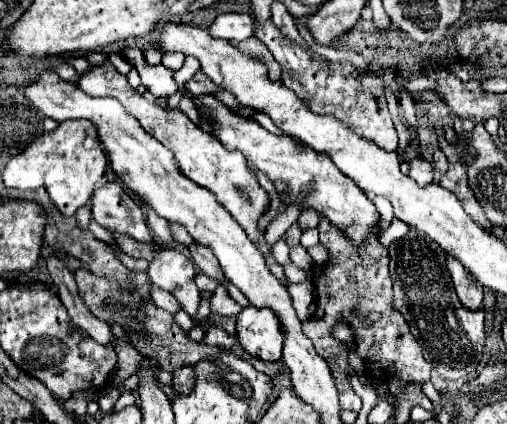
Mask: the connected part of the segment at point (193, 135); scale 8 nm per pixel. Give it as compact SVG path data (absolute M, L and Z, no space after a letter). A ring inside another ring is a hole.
M112 63L94 65L88 73L80 75L78 87L84 93L92 95L92 97L116 97L122 103L122 107L140 121L140 125L142 125L142 129L146 133L150 133L156 141L160 141L164 147L168 147L174 153L174 157L176 157L178 165L182 167L184 175L188 175L192 181L196 181L198 185L206 187L208 191L212 191L218 197L218 201L228 209L228 213L232 213L232 217L244 227L244 231L248 233L252 243L260 249L260 253L264 255L270 271L286 287L290 285L288 277L284 275L282 265L278 265L274 255L272 255L272 245L266 243L264 231L258 229L258 219L266 215L268 205L270 205L270 197L260 187L260 183L256 181L256 175L252 173L252 169L246 163L246 157L240 151L228 151L216 137L204 133L182 111L178 111L178 109L172 109L172 111L170 109L162 109L162 107L146 101L136 89L132 89L128 85L128 79L124 75L120 75Z

